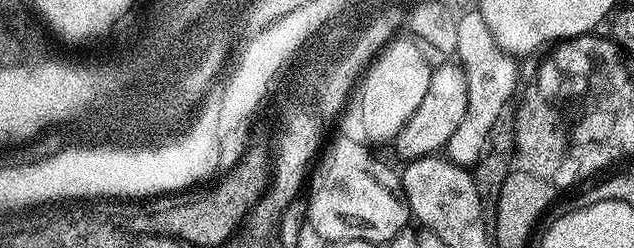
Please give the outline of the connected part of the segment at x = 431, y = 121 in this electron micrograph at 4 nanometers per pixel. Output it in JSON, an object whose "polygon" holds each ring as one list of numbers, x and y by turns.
{"polygon":[[447,62,437,65,431,71,428,82,428,94,424,94,420,106,408,118,397,139,392,142,403,161,419,160,421,156,432,156,441,153,446,147,448,138,456,134,456,126,460,126,468,106,468,82,466,70,457,62]]}

